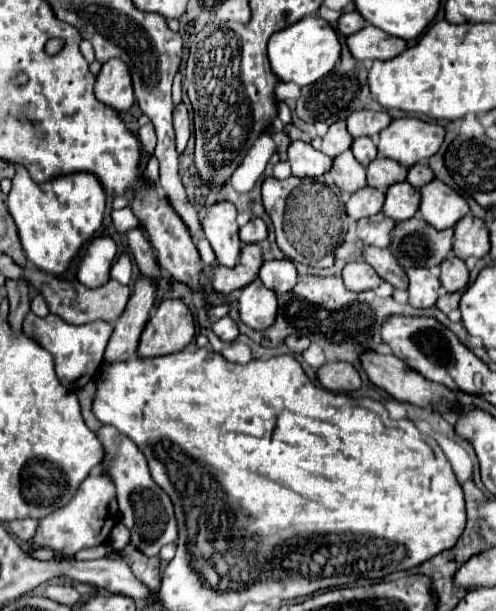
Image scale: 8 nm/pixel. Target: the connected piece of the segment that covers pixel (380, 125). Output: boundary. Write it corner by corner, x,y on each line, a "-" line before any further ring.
359,111
347,117
347,131
351,137
363,137
363,135
375,137
389,123
391,123
391,117
385,111

